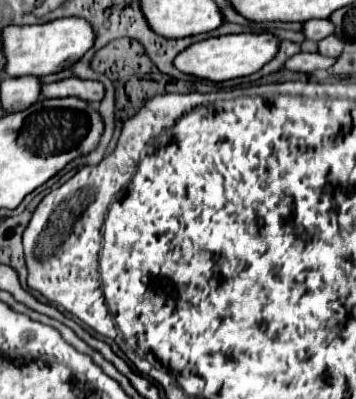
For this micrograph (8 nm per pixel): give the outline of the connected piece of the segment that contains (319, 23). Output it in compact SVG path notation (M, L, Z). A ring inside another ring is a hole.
M313 19L313 21L307 21L305 27L303 27L303 33L307 35L307 39L325 39L329 35L335 33L335 25L329 21L329 19Z

